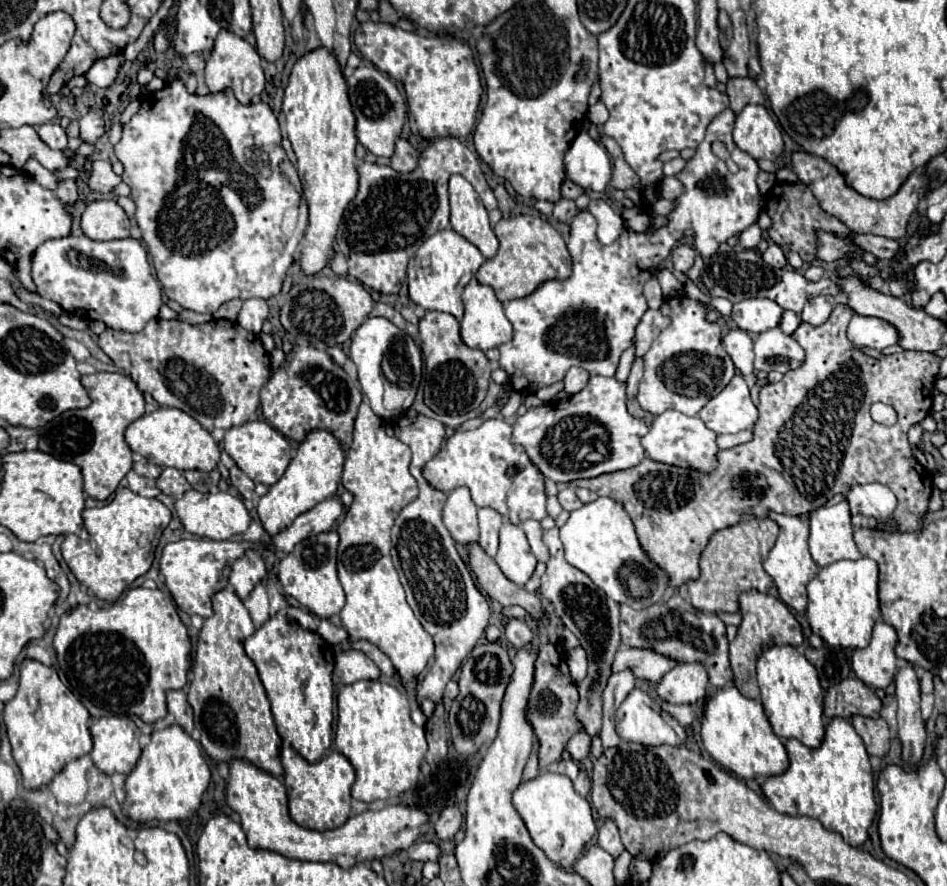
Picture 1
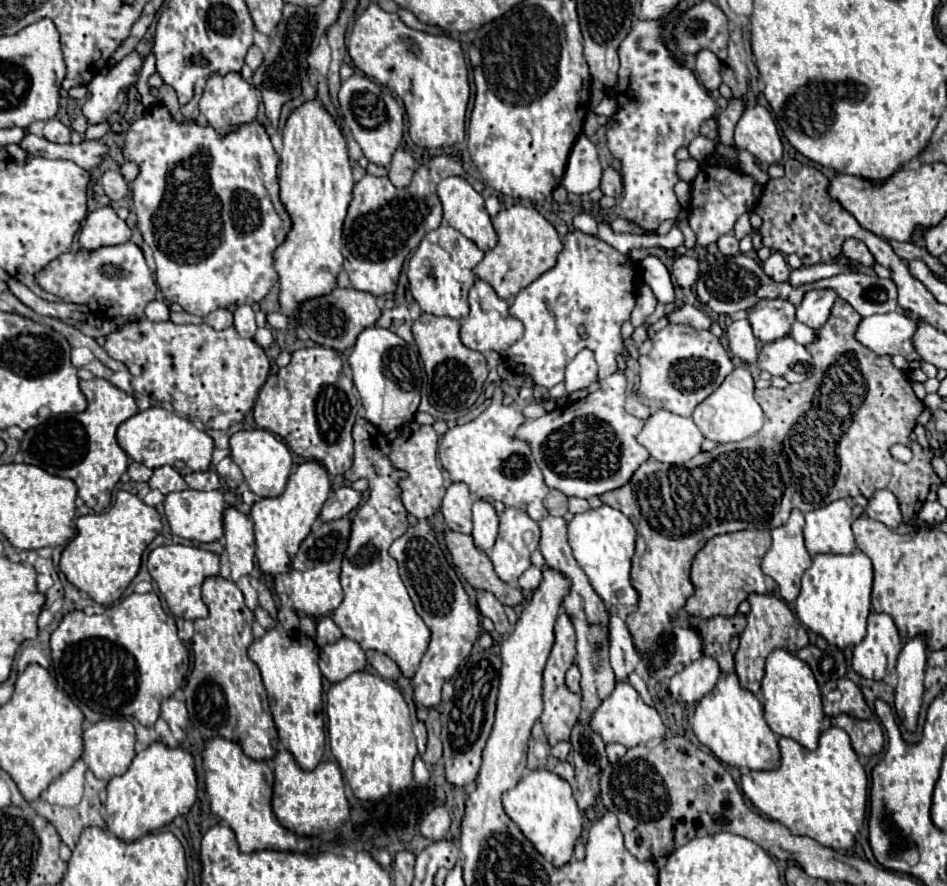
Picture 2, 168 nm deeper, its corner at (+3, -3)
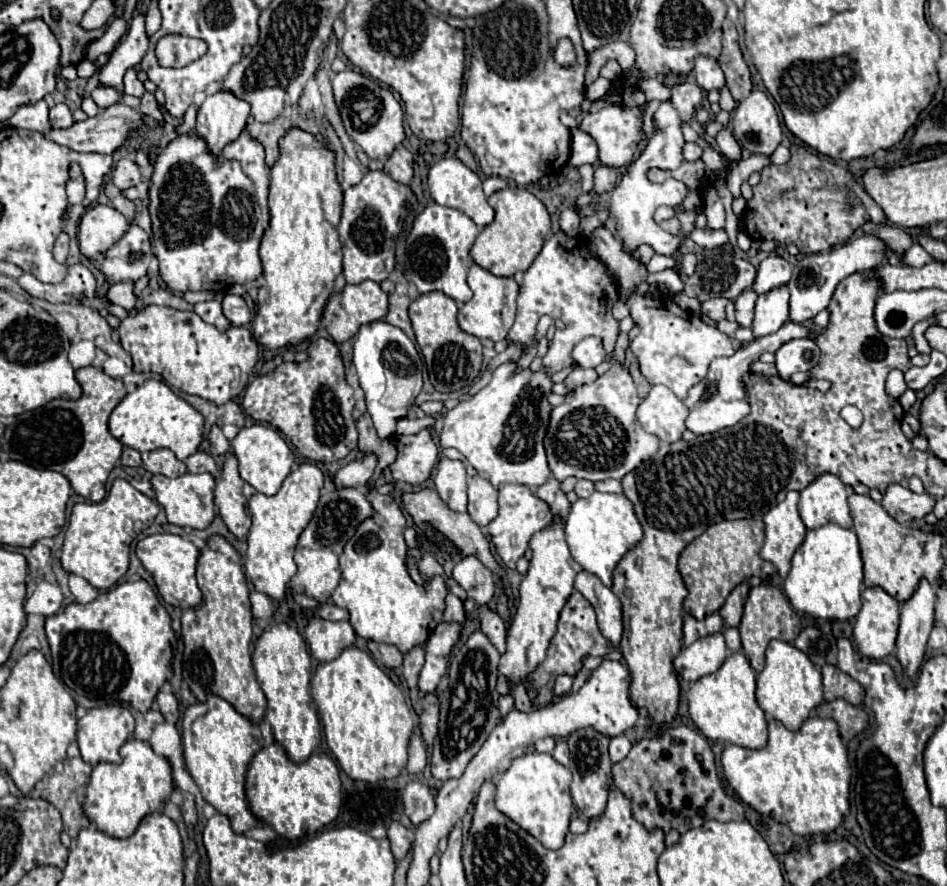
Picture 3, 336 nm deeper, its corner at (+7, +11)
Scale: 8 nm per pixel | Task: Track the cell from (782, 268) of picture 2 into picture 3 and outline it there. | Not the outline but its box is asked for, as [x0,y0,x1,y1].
[752,252,792,294]

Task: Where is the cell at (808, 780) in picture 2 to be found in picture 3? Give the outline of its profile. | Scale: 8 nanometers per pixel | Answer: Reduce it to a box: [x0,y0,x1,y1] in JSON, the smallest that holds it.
[722,716,852,834]

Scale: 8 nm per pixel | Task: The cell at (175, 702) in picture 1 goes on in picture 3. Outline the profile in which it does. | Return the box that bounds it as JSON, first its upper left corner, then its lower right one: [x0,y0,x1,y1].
[156,690,180,724]

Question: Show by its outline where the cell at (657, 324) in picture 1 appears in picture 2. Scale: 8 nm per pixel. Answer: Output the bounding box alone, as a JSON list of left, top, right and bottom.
[668,304,712,330]

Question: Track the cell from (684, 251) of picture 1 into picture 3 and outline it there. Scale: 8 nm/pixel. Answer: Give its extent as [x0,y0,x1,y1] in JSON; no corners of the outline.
[678,254,696,276]

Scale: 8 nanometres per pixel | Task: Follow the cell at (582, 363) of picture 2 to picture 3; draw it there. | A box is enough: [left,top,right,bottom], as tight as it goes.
[572,336,606,368]

